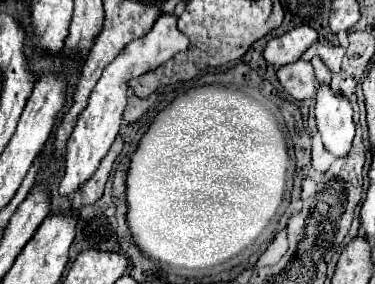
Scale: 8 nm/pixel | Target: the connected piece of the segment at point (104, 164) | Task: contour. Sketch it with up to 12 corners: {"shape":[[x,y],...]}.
{"shape":[[122,136],[114,140],[98,170],[74,192],[72,208],[94,204],[102,196]]}

